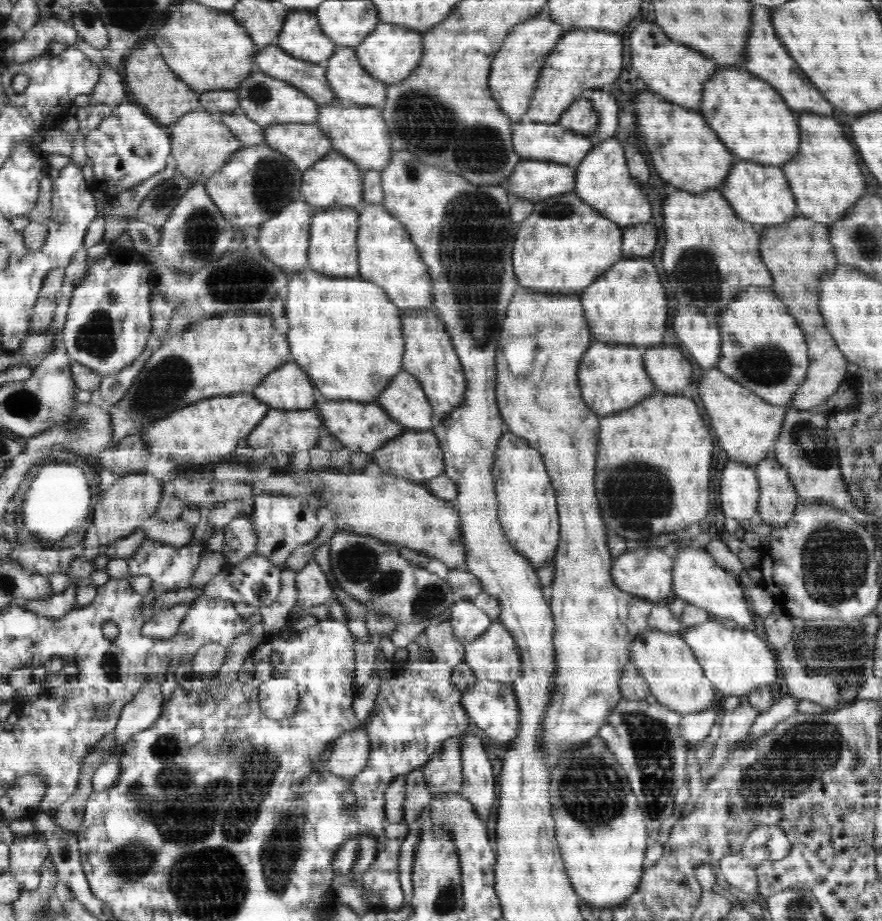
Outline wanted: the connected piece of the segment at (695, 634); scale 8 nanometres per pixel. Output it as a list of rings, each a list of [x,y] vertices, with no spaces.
[[[710,620],[694,627],[687,627],[681,635],[694,652],[698,663],[702,665],[704,675],[712,681],[721,698],[739,697],[770,684],[776,684],[780,680],[774,650],[770,650],[770,644],[752,630],[738,630],[738,628],[730,630],[730,626],[726,628],[716,620]]]

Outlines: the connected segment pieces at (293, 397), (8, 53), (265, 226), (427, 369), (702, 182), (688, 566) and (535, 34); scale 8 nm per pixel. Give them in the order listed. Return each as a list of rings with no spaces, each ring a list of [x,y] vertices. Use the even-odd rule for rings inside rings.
[[[293,360],[266,375],[252,390],[256,399],[272,409],[308,409],[316,404],[315,384]]]
[[[39,16],[38,22],[26,32],[26,38],[5,49],[3,60],[22,64],[34,56],[70,45],[76,46],[78,37],[70,21],[62,20],[60,16]]]
[[[304,198],[287,204],[276,216],[272,216],[258,227],[257,243],[263,248],[263,253],[284,271],[298,272],[307,269],[309,246],[311,242],[311,223],[317,210],[304,201]]]
[[[420,308],[416,311],[400,309],[400,319],[404,333],[403,371],[416,375],[432,405],[434,421],[444,420],[454,408],[464,403],[466,394],[465,370],[452,344],[452,337],[434,308]]]
[[[647,89],[644,92],[648,94],[634,99],[634,114],[638,116],[640,140],[646,144],[656,172],[672,186],[692,194],[715,190],[726,180],[734,164],[734,154],[718,140],[716,132],[696,110],[669,103]]]
[[[677,548],[680,554],[674,564],[674,597],[680,597],[687,603],[708,610],[720,618],[732,618],[738,624],[752,624],[754,611],[746,600],[742,585],[730,571],[716,564],[707,550],[698,548]]]
[[[544,11],[521,23],[516,24],[504,39],[500,52],[494,56],[490,72],[492,98],[500,104],[500,108],[504,108],[504,112],[508,112],[508,116],[512,116],[514,122],[518,122],[520,116],[528,110],[546,58],[566,33],[565,28]]]

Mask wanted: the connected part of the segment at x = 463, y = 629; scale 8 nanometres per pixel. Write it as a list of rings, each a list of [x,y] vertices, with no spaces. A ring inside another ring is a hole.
[[[462,599],[451,606],[450,621],[456,638],[465,645],[482,636],[494,620],[476,606],[474,600]]]

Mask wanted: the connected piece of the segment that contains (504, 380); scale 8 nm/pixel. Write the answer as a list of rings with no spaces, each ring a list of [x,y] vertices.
[[[519,287],[508,305],[496,352],[496,403],[505,429],[524,437],[529,445],[540,451],[556,491],[559,510],[560,538],[552,561],[555,575],[549,602],[555,625],[552,642],[556,668],[550,706],[544,712],[540,734],[542,753],[551,772],[564,756],[586,747],[590,740],[599,736],[622,697],[620,678],[630,657],[632,640],[648,628],[647,618],[653,607],[652,601],[622,591],[612,580],[615,558],[608,547],[606,525],[600,514],[595,487],[601,417],[582,400],[578,380],[582,354],[588,350],[593,338],[582,304],[579,294],[546,296]]]

